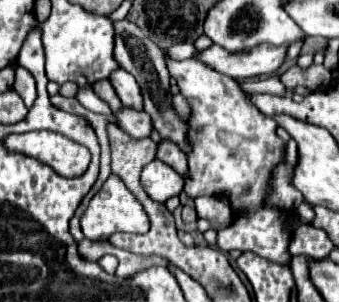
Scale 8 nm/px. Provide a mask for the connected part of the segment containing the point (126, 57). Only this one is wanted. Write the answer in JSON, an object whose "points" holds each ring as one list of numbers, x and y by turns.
{"points":[[124,19,124,21,114,21,114,31,116,31,116,49,114,49,114,57,118,61,118,65,122,69,126,69,128,73,132,73,142,89,144,95,144,111,150,115,150,119,154,121,154,129,160,133,160,137,172,139,176,141,182,151,188,151,188,145,184,143,184,135,188,131,186,123,176,117,176,113,172,111,172,95,168,93,170,87,170,75,166,69,166,59,164,53,160,51,158,45,154,45,132,21]]}

